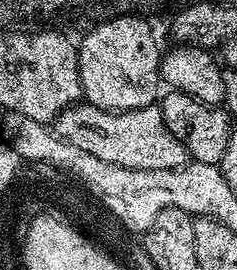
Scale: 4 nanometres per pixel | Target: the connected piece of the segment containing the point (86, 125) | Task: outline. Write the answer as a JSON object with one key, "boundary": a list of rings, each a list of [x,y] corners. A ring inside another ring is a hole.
{"boundary":[[[79,102],[58,115],[56,131],[72,142],[72,146],[80,146],[80,150],[88,150],[88,154],[96,154],[96,158],[112,166],[124,166],[132,170],[172,170],[188,160],[186,148],[174,137],[172,130],[168,130],[157,103],[140,110],[109,112]]]}

